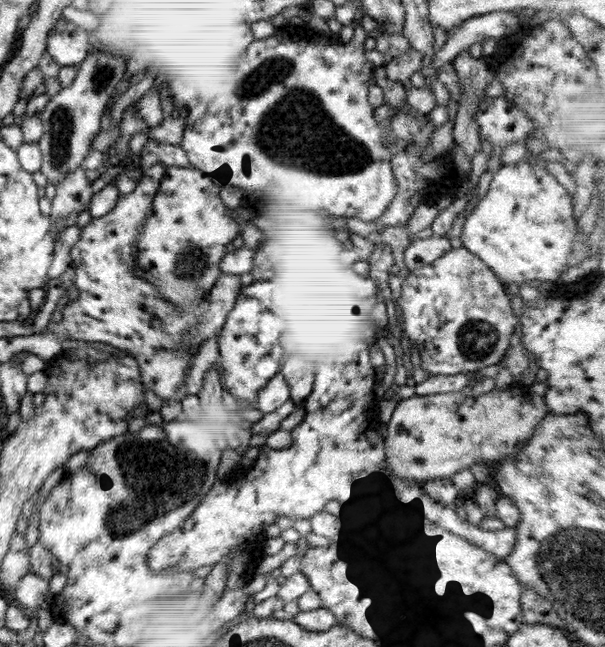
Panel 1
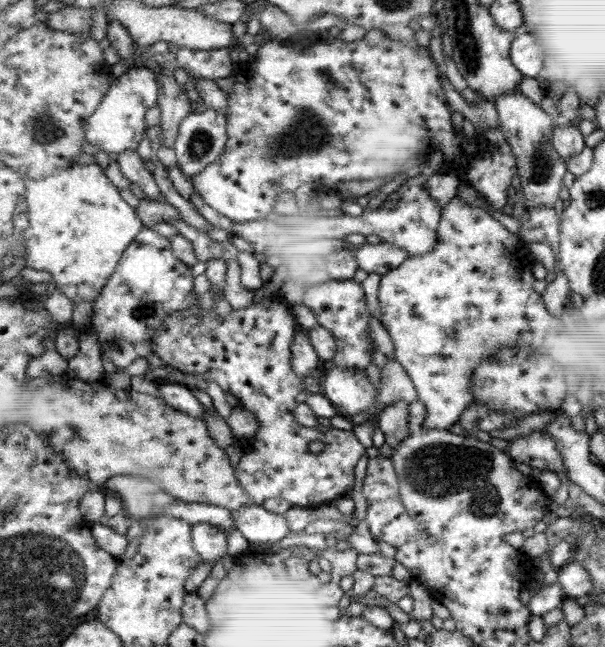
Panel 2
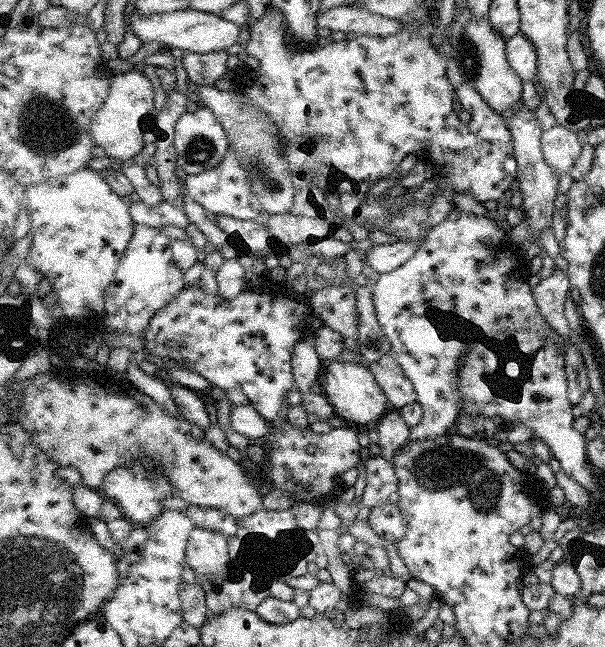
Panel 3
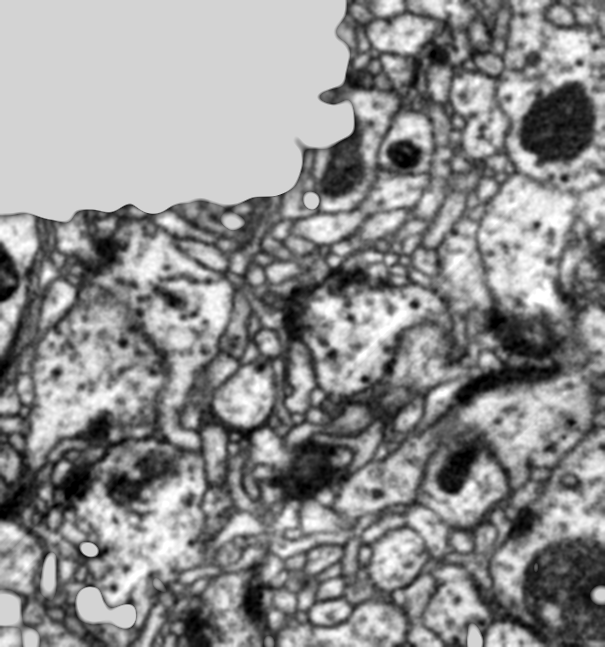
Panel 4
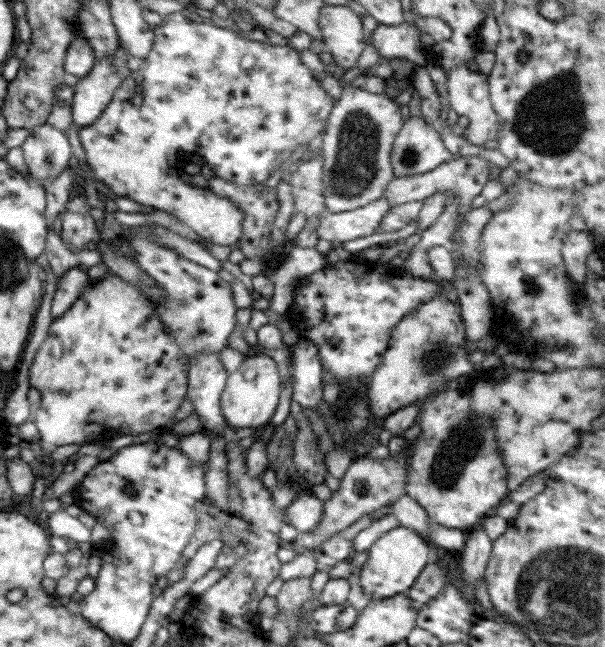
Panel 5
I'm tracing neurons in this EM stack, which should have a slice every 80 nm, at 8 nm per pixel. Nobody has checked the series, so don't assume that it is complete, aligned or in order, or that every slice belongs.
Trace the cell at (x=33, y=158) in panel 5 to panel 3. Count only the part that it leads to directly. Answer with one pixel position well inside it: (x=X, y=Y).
(x=562, y=146)

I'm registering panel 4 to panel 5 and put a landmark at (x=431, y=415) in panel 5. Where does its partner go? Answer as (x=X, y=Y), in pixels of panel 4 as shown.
(x=433, y=420)

